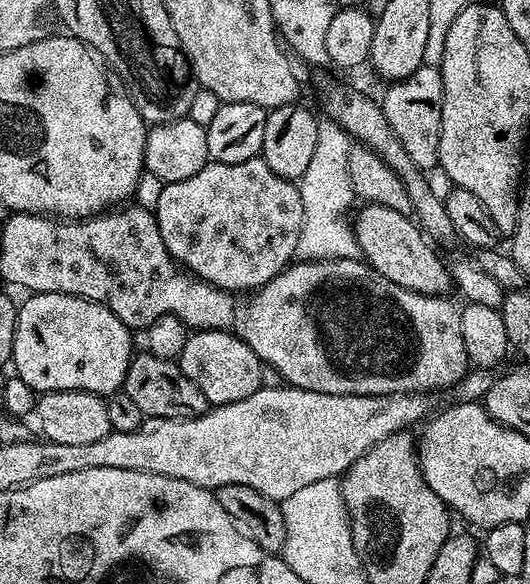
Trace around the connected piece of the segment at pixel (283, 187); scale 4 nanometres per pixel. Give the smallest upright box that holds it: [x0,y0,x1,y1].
[154,157,302,293]

